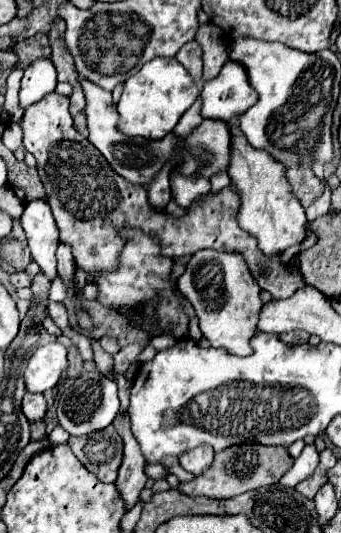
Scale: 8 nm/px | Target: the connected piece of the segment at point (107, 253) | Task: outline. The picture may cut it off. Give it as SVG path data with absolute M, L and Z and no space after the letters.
M51 92L49 96L45 96L43 100L35 102L33 106L29 106L23 114L21 120L21 128L23 128L23 146L27 152L31 152L37 158L37 170L41 176L41 182L45 186L47 192L47 204L51 206L53 218L57 222L57 228L61 232L61 242L69 244L73 248L73 258L75 264L79 268L83 268L87 274L97 274L97 272L113 272L119 266L119 256L125 248L125 238L121 236L123 228L133 228L133 230L141 230L147 236L155 238L161 242L161 254L169 256L169 258L181 258L181 256L189 256L201 248L215 248L215 250L237 250L245 256L245 262L249 264L249 270L253 274L253 278L259 282L259 286L267 292L271 292L271 296L277 298L287 298L289 294L293 294L297 288L301 288L303 276L297 268L285 268L281 266L281 260L269 260L267 256L263 256L257 248L257 240L255 236L251 236L249 232L241 230L237 224L237 192L233 192L233 186L223 188L217 194L205 194L201 196L197 202L193 202L183 218L175 218L169 216L165 210L155 210L149 204L149 196L147 190L143 186L131 186L123 176L119 176L117 172L113 172L113 168L109 166L109 162L105 160L105 156L87 140L83 138L75 126L73 126L73 118L69 114L69 98L61 96L57 92Z

